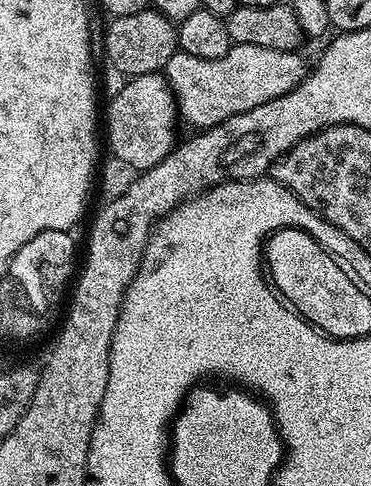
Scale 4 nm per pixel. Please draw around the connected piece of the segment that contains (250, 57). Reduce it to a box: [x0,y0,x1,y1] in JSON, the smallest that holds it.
[165,43,308,129]

